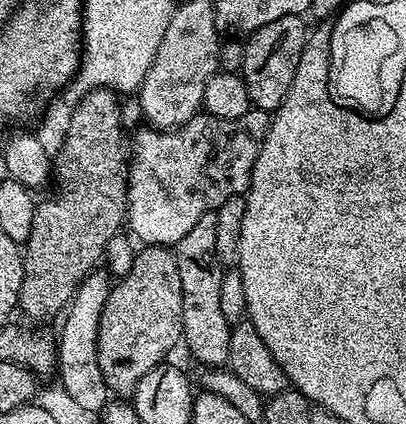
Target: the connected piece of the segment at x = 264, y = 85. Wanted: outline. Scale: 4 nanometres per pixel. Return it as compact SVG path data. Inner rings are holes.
M301 16L275 18L275 22L267 22L267 26L259 26L259 30L249 33L244 41L245 53L239 75L247 86L249 102L254 109L262 108L266 114L272 114L287 98L305 49L307 27L303 21Z

